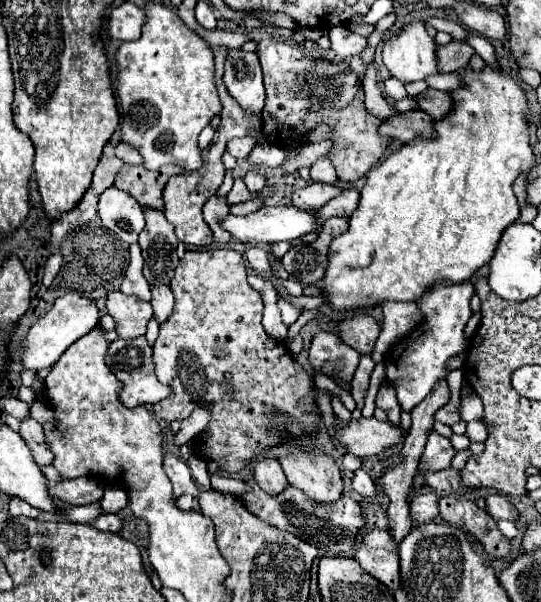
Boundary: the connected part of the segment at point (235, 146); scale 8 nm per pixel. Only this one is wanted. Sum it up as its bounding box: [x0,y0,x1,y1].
[226,136,258,158]

